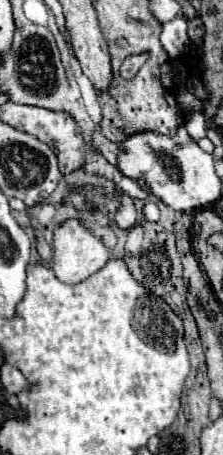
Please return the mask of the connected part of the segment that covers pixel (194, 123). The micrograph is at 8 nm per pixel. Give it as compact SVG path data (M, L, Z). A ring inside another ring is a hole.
M193 112L185 118L185 128L189 132L189 136L193 140L201 140L205 138L205 130L207 130L207 122L205 122L205 116L201 112Z

